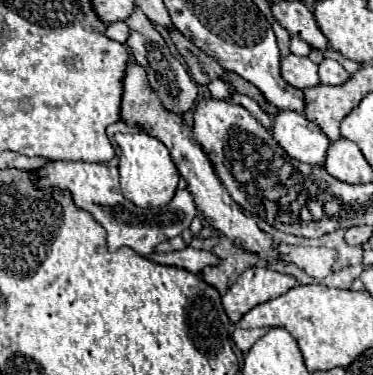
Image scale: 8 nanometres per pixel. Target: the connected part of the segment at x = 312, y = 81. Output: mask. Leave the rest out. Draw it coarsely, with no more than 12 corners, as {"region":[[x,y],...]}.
{"region":[[293,53],[281,61],[281,75],[295,89],[319,85],[319,67]]}

